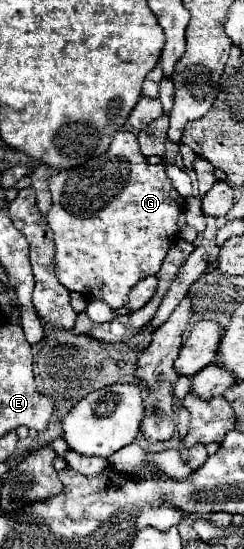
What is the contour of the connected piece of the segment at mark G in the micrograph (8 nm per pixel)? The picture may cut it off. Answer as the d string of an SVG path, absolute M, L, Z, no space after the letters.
M118 131L110 143L110 149L84 163L82 167L56 171L48 179L52 193L52 209L46 221L54 233L54 267L58 281L68 289L88 299L104 301L112 311L126 305L130 289L148 275L156 275L160 265L178 235L178 217L184 211L184 197L172 187L166 177L164 165L150 165L140 153L140 145L134 133Z

